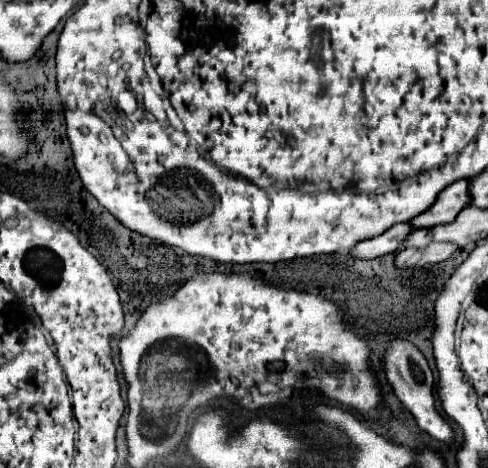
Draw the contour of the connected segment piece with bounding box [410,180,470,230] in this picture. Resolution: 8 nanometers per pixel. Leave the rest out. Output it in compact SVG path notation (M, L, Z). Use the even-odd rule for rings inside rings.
M468 180L454 182L438 194L436 204L432 204L426 212L414 216L410 220L410 224L414 224L414 228L418 230L418 228L428 228L428 226L452 222L458 216L458 212L470 204L468 198L470 198Z

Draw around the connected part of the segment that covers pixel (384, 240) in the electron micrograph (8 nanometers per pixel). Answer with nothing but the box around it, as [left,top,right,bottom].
[350,224,412,260]

